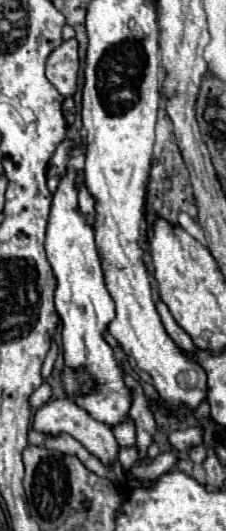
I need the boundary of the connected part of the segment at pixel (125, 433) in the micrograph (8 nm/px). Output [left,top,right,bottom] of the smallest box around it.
[114,419,136,449]

